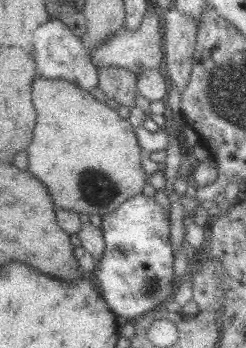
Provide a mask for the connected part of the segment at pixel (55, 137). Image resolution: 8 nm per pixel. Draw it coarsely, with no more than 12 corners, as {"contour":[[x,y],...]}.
{"contour":[[37,78],[33,172],[61,208],[109,214],[148,175],[129,118]]}

